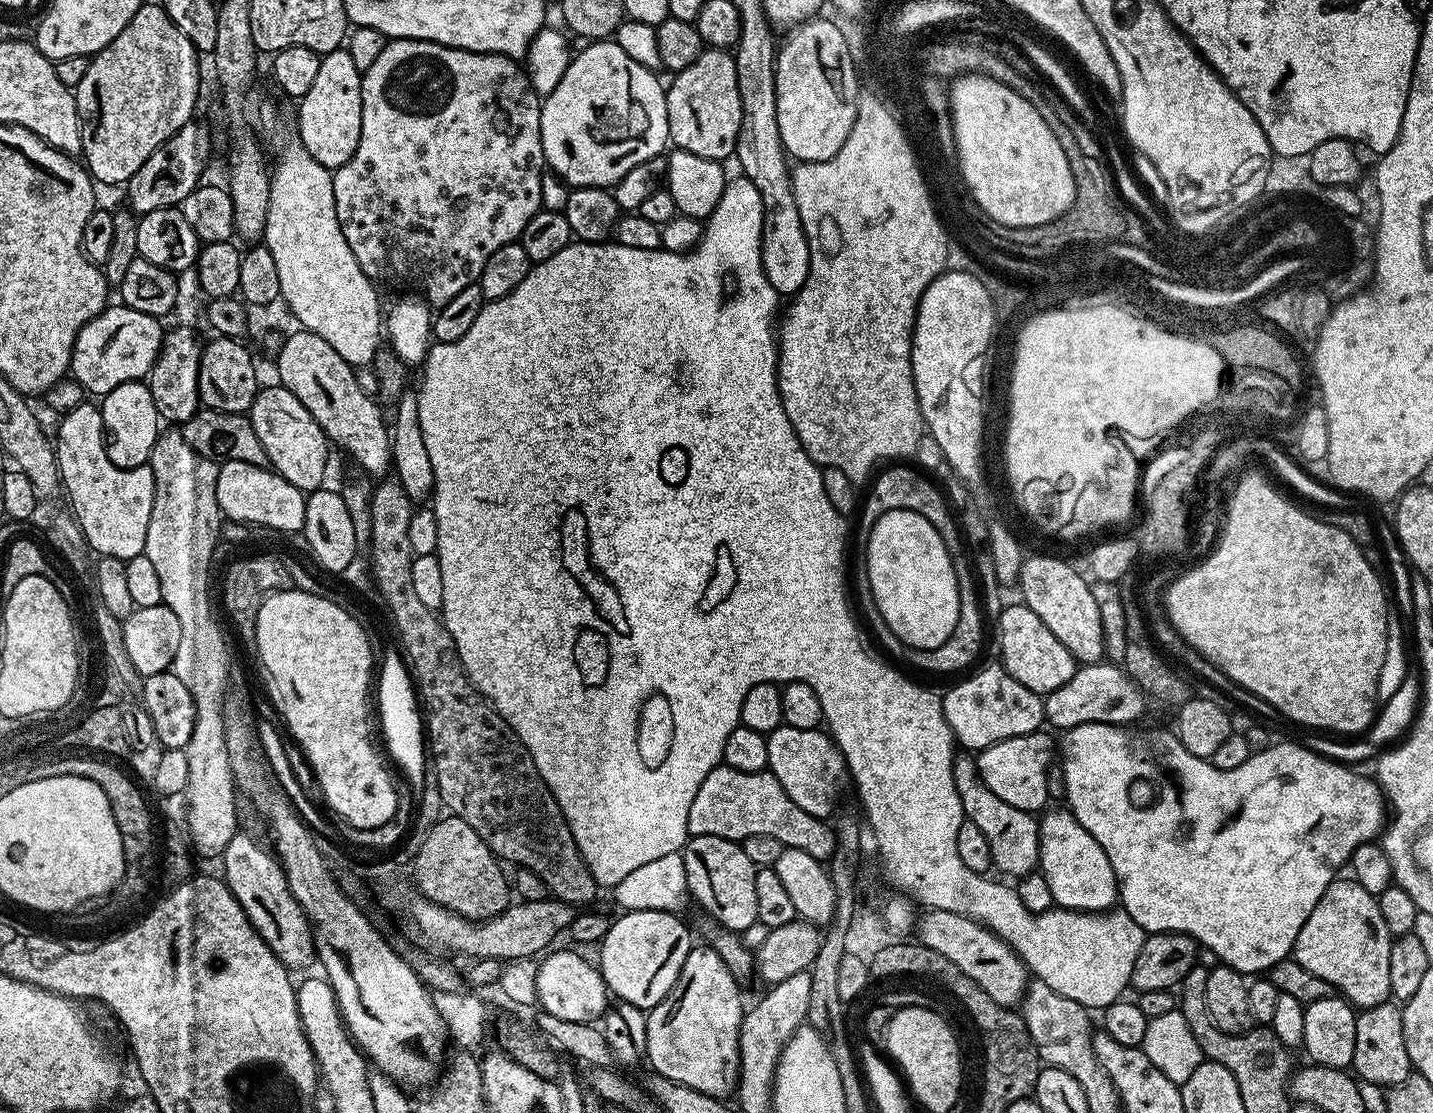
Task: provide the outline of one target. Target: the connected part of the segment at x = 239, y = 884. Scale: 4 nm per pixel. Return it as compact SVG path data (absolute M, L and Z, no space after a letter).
M237 834L230 838L222 857L222 879L242 906L254 930L264 939L266 946L274 950L284 967L289 970L304 968L311 960L313 963L316 956L316 946L312 943L312 928L308 925L302 906L298 906L290 890L279 860L267 847L264 848L259 848L252 836Z

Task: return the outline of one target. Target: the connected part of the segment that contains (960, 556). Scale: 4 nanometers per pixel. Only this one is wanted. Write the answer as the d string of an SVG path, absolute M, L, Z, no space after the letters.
M888 466L884 473L871 481L872 489L868 492L868 500L863 501L862 508L868 512L868 524L874 526L872 516L880 512L880 508L887 508L888 511L898 508L907 508L916 511L920 508L920 513L934 526L934 530L940 532L944 540L946 550L950 554L950 562L954 570L960 577L960 621L954 626L954 634L942 646L929 650L932 656L922 656L918 650L907 653L908 660L916 668L925 668L928 672L960 672L963 668L971 669L976 659L980 656L980 651L984 648L984 616L982 611L982 596L978 591L978 580L974 575L973 565L970 563L970 556L964 553L966 540L962 535L961 525L952 517L952 512L948 509L948 504L944 501L944 496L939 492L935 483L923 485L924 476L920 472L916 473L908 468L896 468L900 466Z

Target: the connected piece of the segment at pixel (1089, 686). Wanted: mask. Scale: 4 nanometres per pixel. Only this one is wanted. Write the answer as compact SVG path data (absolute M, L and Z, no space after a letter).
M1112 662L1086 664L1077 667L1076 673L1066 682L1066 686L1058 686L1058 690L1047 693L1043 697L1045 721L1059 730L1067 730L1083 724L1119 724L1131 725L1144 712L1145 693L1124 671L1123 667Z

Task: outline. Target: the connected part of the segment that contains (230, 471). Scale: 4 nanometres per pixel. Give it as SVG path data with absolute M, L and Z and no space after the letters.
M226 461L218 467L218 482L216 483L216 497L221 513L229 521L237 524L257 524L265 530L272 528L276 532L296 532L303 533L306 522L306 496L298 490L298 486L290 486L286 478L282 478L271 467L260 467L250 465L249 462Z

